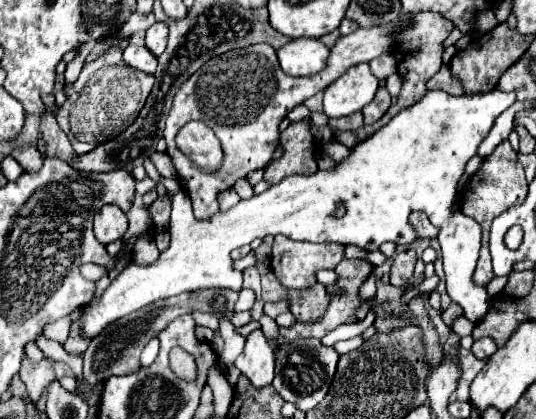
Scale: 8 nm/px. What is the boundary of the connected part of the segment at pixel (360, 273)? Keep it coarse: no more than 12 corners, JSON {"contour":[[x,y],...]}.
{"contour":[[344,259],[338,281],[326,285],[330,305],[314,323],[280,329],[286,341],[322,339],[342,323],[358,321],[360,285],[370,263]]}

